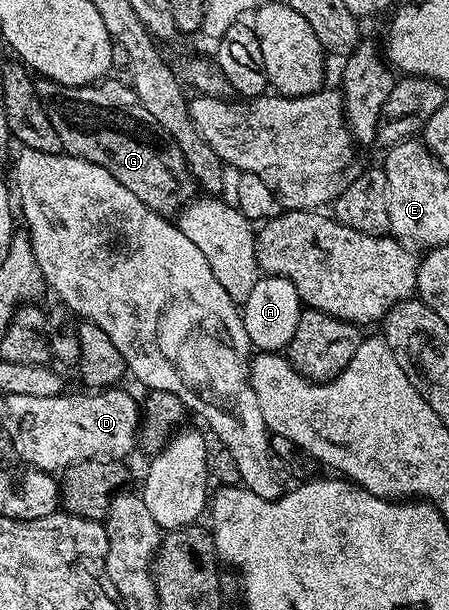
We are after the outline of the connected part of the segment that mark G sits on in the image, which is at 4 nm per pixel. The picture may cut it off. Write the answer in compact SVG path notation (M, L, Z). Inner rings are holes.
M41 77L36 80L37 95L41 99L55 133L59 133L61 150L66 155L74 155L83 161L91 161L95 165L103 165L119 185L127 185L143 205L147 205L152 211L158 211L160 215L172 216L178 210L177 203L177 179L186 178L187 168L179 145L158 125L143 109L139 97L133 92L128 82L109 77L104 81L88 83L82 87L68 87L62 83L56 83L50 79Z

